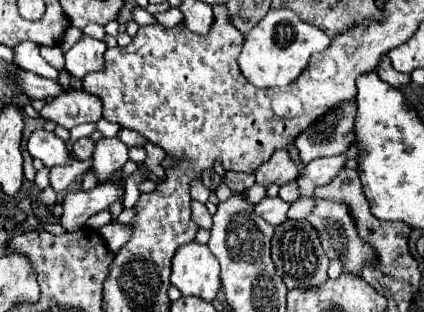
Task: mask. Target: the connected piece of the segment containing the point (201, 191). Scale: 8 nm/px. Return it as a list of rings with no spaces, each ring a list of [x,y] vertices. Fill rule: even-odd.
[[[194,180],[192,186],[190,186],[190,190],[192,190],[192,200],[198,200],[198,202],[206,204],[206,200],[210,196],[210,190],[200,180]]]

